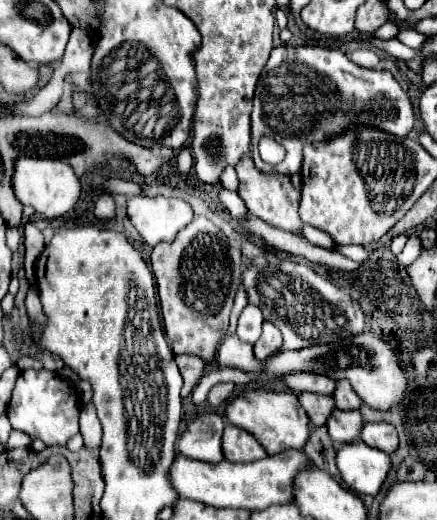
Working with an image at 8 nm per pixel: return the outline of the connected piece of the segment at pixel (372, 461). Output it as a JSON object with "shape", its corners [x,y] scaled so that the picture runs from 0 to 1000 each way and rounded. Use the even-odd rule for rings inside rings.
{"shape":[[[815,846],[769,862],[769,896],[805,946],[860,954],[892,904],[892,877]]]}

